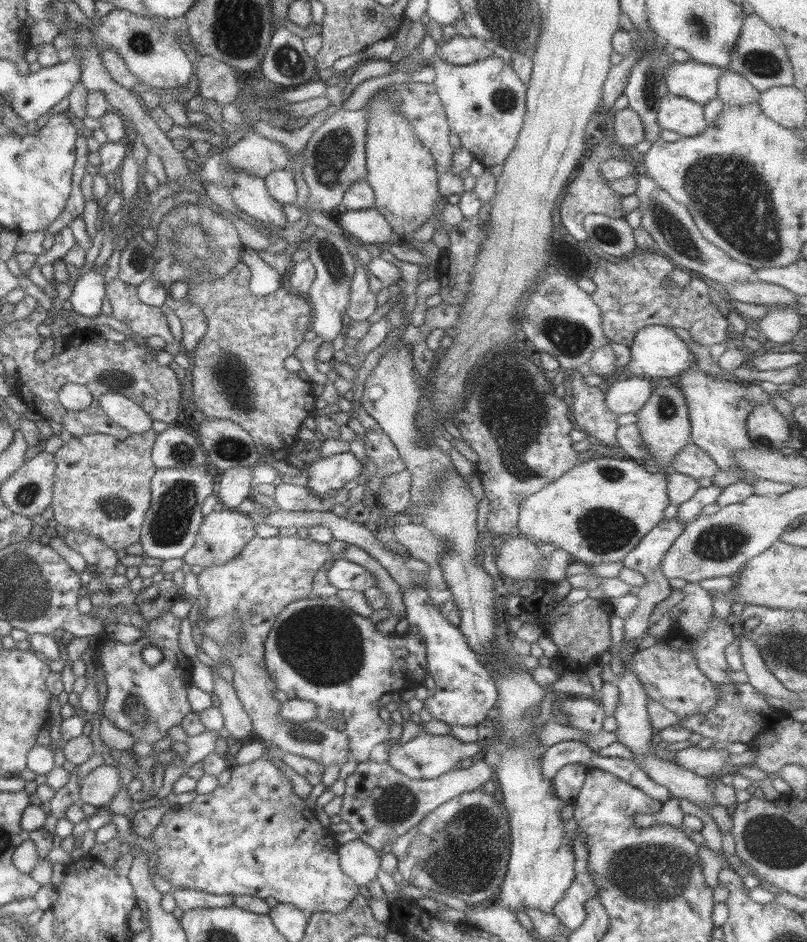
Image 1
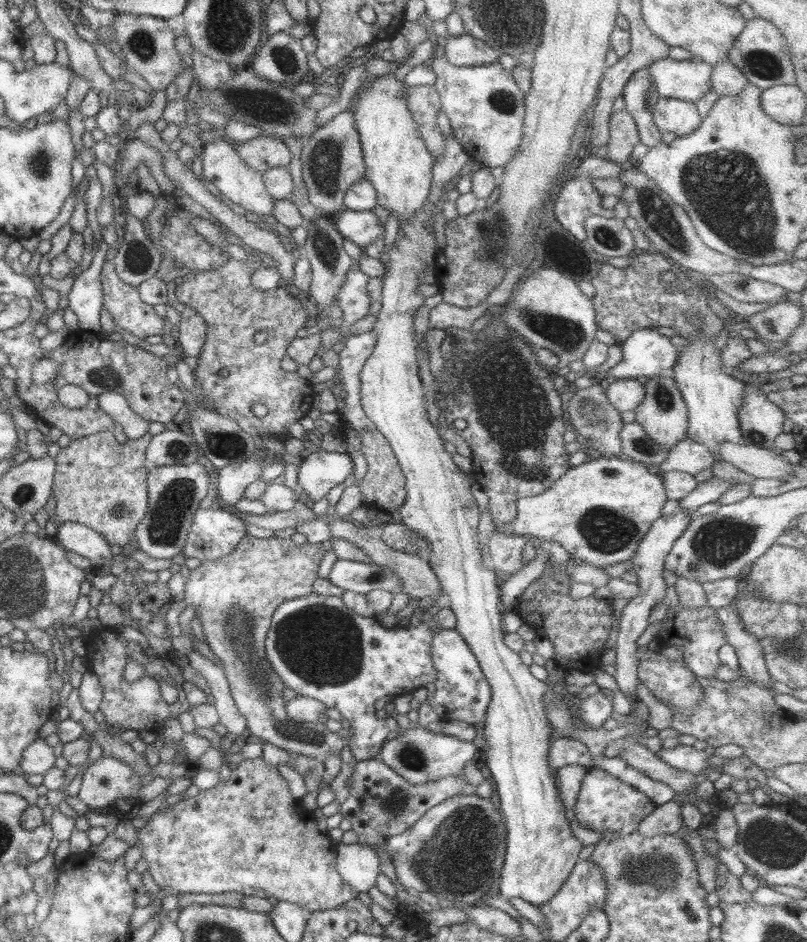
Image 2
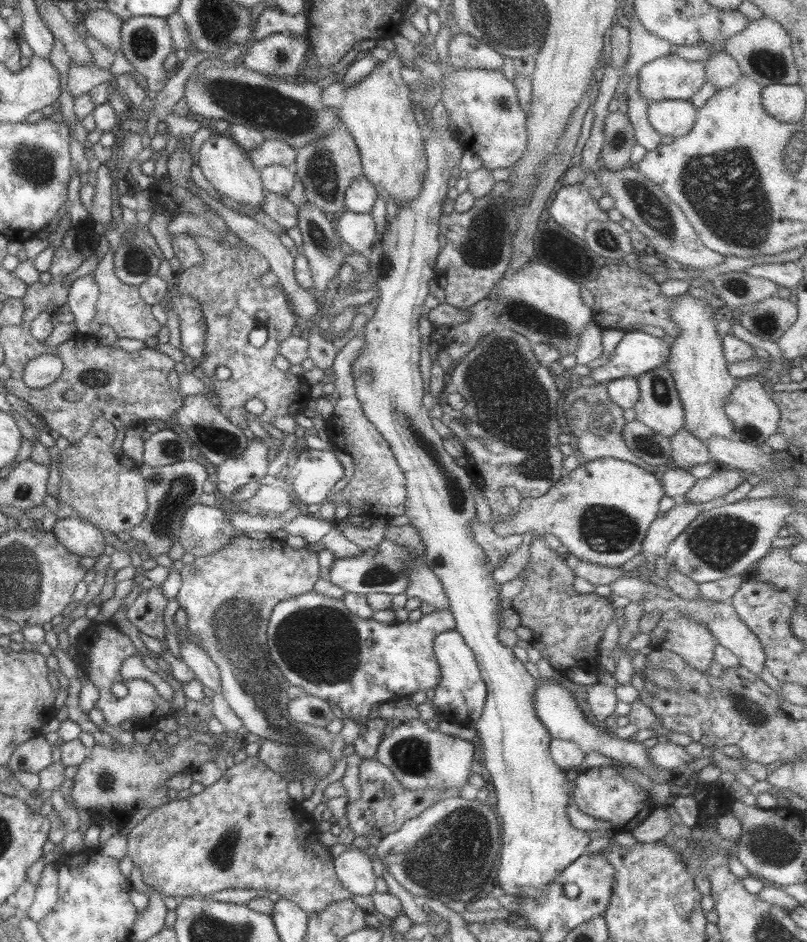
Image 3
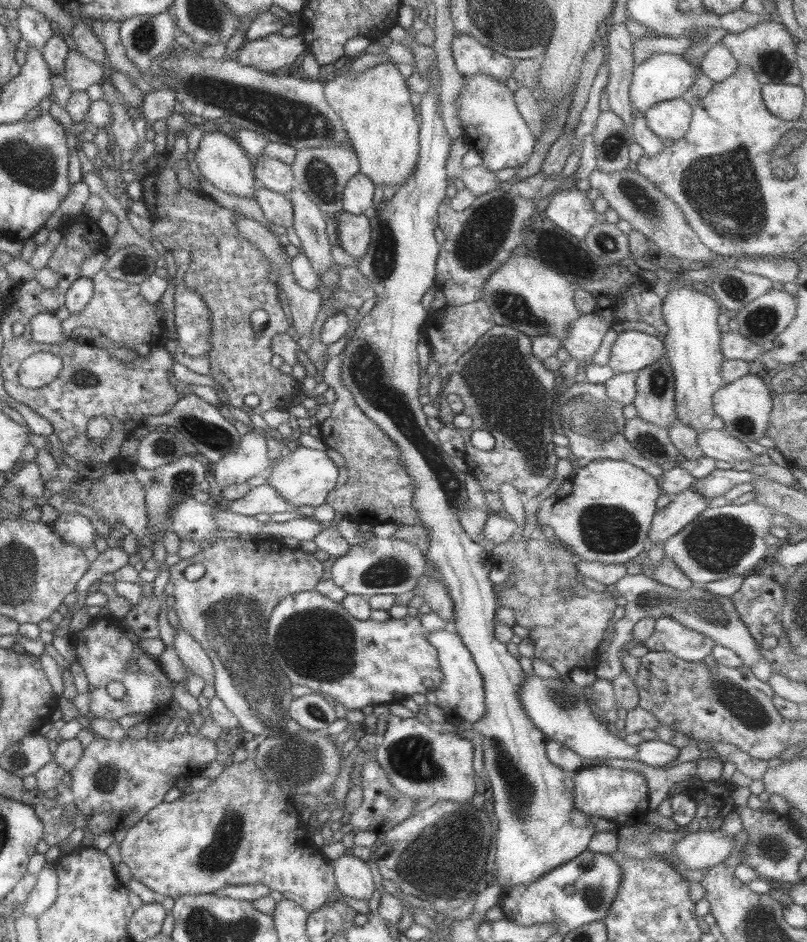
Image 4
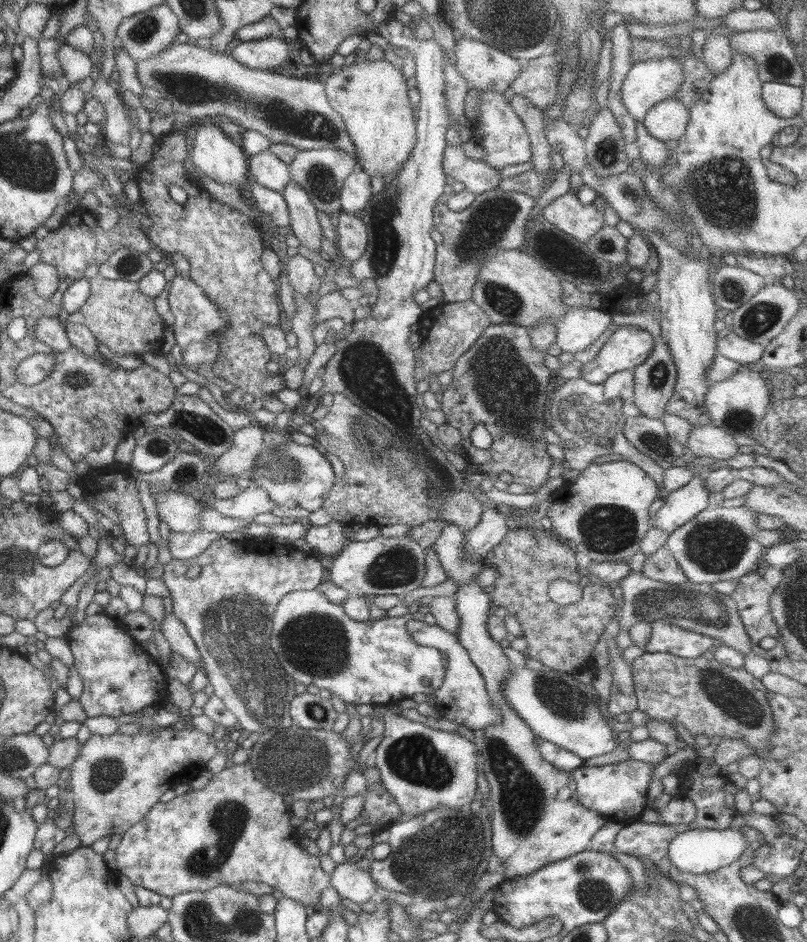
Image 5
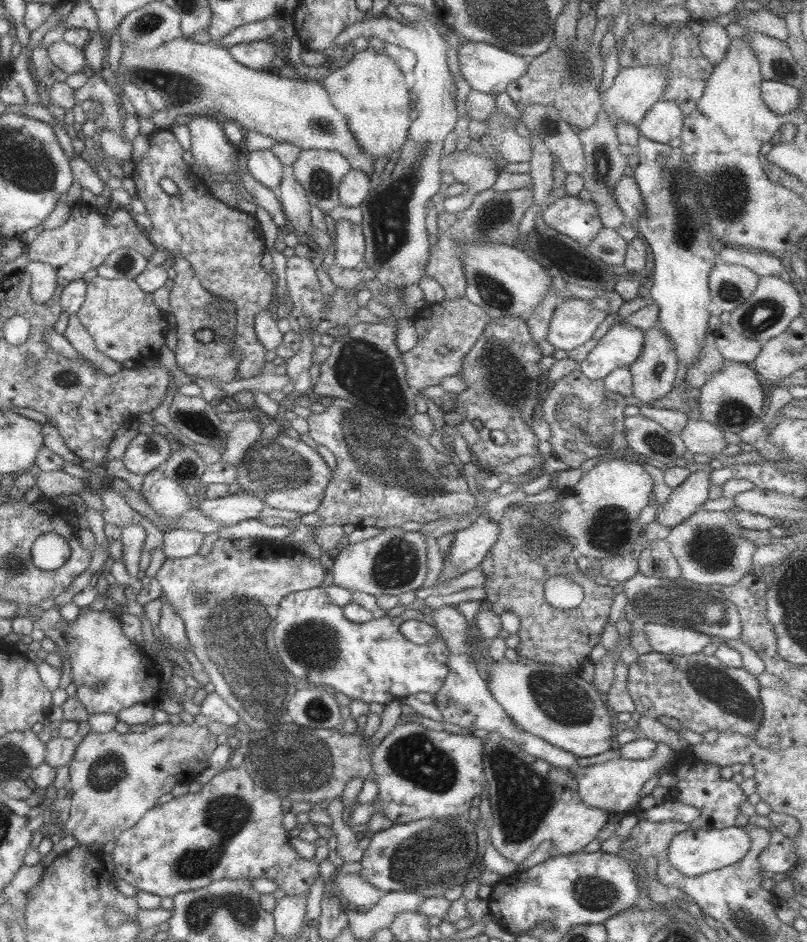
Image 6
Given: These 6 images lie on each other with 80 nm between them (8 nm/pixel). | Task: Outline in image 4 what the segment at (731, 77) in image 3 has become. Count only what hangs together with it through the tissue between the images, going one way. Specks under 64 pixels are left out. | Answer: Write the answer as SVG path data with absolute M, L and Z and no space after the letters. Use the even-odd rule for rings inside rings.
M721 41L714 43L700 61L699 70L701 74L714 83L723 82L729 78L738 66Z

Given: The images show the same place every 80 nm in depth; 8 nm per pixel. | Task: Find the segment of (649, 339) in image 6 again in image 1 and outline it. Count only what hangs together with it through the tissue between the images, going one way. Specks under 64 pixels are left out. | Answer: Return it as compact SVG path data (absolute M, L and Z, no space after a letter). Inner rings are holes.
M657 380L653 381L652 384L653 387L647 401L634 414L637 418L635 424L638 428L640 440L646 446L648 454L652 456L651 460L653 459L659 468L658 472L667 474L673 472L670 470L672 458L690 443L690 424L685 400L674 381Z

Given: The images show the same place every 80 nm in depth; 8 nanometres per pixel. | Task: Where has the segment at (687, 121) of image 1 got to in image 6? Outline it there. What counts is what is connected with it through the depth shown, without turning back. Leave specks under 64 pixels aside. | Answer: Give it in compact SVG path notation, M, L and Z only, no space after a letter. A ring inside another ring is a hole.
M657 101L636 124L640 136L653 142L666 144L680 135L684 114L674 102Z

